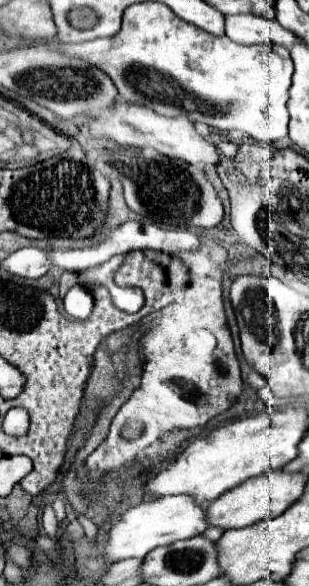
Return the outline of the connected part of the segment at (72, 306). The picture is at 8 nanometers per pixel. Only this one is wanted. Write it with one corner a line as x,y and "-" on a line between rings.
71,286
63,298
65,312
75,320
85,320
93,310
93,296
85,286

